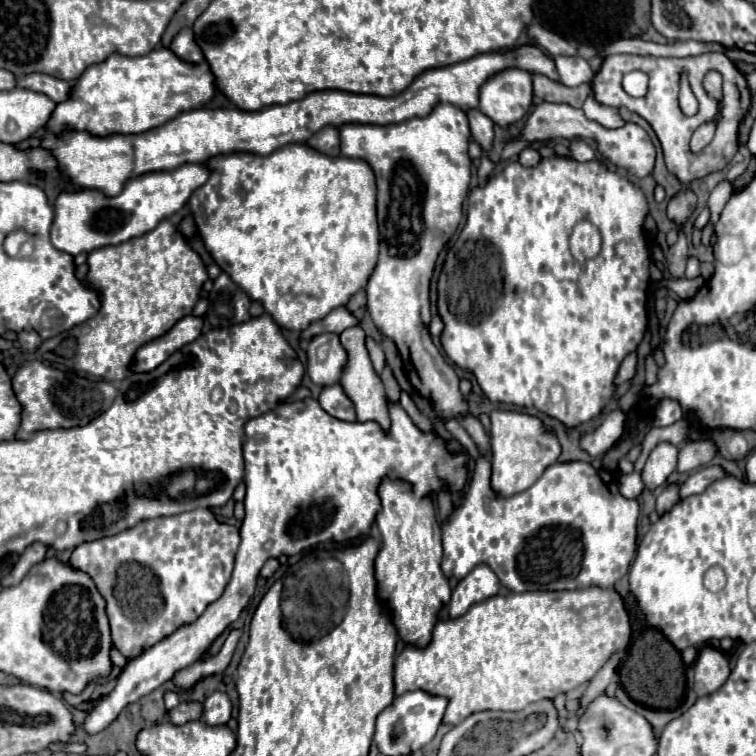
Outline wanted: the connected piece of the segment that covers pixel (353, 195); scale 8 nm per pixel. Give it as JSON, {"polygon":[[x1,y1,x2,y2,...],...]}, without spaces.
{"polygon":[[285,145,271,155,255,155,255,153,233,153,233,155,219,155,207,161,211,175,203,187,199,187,191,199,189,209,195,215,195,223,199,227,199,235,215,259,215,263,255,301,261,301,265,311,271,315,275,325,289,329,289,331,303,331,311,323,321,321,331,309,347,305,347,301,365,287,369,275,373,273,379,257,379,227,377,227,377,213,375,213,375,175,371,167,361,159,347,159,347,157,327,157,307,145]]}

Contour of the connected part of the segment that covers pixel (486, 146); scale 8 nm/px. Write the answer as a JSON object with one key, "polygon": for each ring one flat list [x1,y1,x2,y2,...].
{"polygon":[[479,109,469,111,467,117,473,139,477,141,477,145,481,145,483,151,489,151,493,145,493,121,487,115,483,115]]}

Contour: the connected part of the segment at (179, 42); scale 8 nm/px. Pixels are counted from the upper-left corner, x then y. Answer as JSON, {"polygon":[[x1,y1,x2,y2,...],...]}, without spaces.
{"polygon":[[181,29,177,35,175,35,175,39,173,39,173,43,171,43,171,47,169,47,177,57,181,57,181,59,185,59,185,61,191,61,191,63,201,63,205,57,203,57,203,53,201,53,201,47,195,43,195,35,193,35,193,29]]}

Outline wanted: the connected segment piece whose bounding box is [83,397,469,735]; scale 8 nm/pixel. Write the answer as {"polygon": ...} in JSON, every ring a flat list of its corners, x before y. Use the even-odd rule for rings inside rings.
{"polygon":[[307,397,293,403,281,403,273,411,267,411,247,421,245,425,247,439,243,441,245,485,247,485,245,519,241,525,241,545,235,557,233,577,225,587,225,593,215,603,211,603,195,623,179,627,173,635,159,641,151,649,143,651,137,659,131,659,123,669,123,673,119,675,115,689,87,713,83,721,85,733,95,735,103,731,117,719,117,715,123,711,125,705,135,703,143,695,149,695,165,681,169,681,177,671,199,661,201,655,209,649,209,645,227,629,227,625,231,625,239,617,241,609,249,603,255,591,255,581,259,577,259,571,269,557,297,555,317,543,329,543,329,541,343,543,369,533,377,513,381,511,381,499,377,495,377,489,383,477,403,479,411,483,413,491,419,497,433,497,441,491,461,491,465,487,469,477,469,467,467,467,469,457,465,453,449,453,445,439,439,437,437,433,421,431,399,403,389,401,389,417,391,417,391,429,385,433,381,425,375,421,349,423,331,417,321,409,317,399],[265,543,271,543,271,547,265,549]]}

